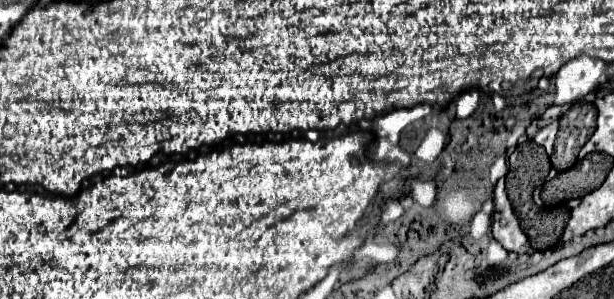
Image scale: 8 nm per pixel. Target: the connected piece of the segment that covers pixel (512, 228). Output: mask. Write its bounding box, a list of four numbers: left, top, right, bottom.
[493,177,535,253]

